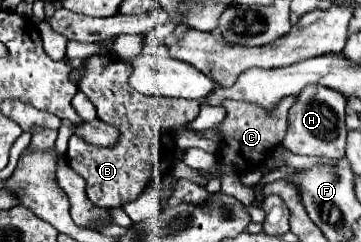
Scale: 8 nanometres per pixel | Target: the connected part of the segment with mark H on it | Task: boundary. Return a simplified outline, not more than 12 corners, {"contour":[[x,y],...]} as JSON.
{"contour":[[307,85],[281,141],[299,155],[345,157],[345,97]]}

